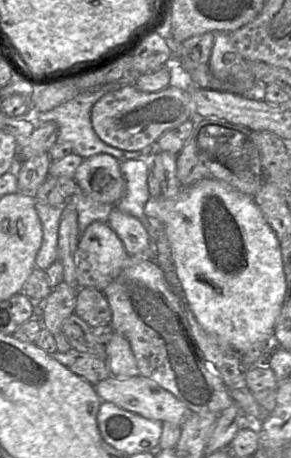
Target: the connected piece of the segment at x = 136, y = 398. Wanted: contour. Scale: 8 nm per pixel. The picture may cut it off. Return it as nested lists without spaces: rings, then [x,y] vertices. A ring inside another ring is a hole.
[[[110,375],[94,387],[102,402],[113,403],[124,410],[136,413],[150,420],[156,420],[162,423],[171,422],[182,427],[193,414],[193,412],[172,393],[162,388],[153,380],[143,376],[118,378]]]

